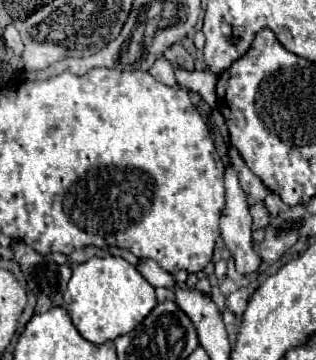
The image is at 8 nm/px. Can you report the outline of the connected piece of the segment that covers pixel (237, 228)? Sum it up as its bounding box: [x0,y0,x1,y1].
[221,162,261,274]

